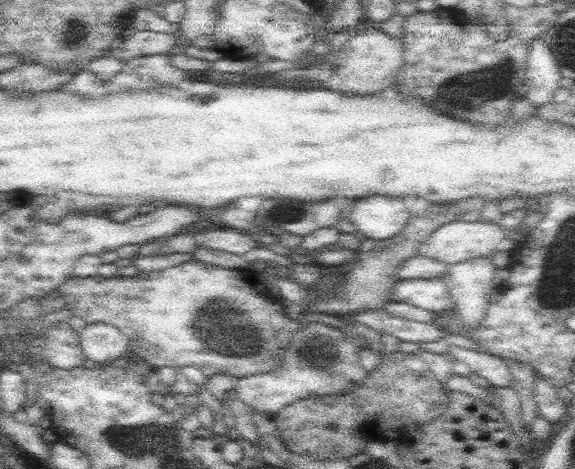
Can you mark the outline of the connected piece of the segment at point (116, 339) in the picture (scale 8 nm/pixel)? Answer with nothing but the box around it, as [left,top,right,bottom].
[80,323,129,365]

